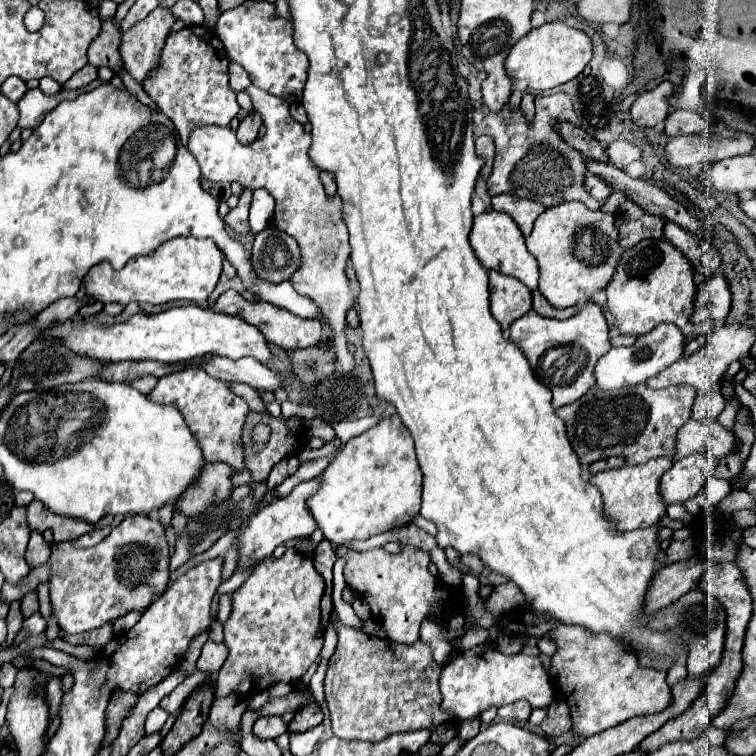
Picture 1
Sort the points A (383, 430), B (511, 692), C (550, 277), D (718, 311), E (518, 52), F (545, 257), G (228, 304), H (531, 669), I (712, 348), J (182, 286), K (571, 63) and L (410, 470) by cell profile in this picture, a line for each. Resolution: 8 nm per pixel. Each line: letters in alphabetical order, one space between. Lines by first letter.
A L
B H
C F
D
E K
G
I
J

